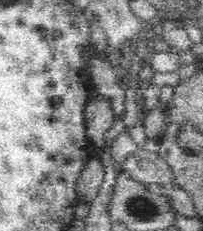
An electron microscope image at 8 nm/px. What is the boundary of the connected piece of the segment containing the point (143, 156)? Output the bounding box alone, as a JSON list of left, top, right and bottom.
[118,148,175,186]

